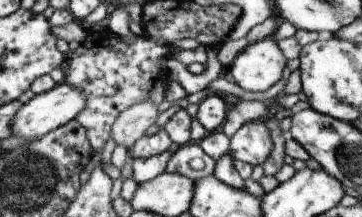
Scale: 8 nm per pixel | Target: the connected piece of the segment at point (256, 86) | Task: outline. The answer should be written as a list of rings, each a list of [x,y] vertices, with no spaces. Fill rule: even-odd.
[[[272,36],[247,45],[232,60],[226,76],[246,92],[263,92],[281,80],[285,63]]]

